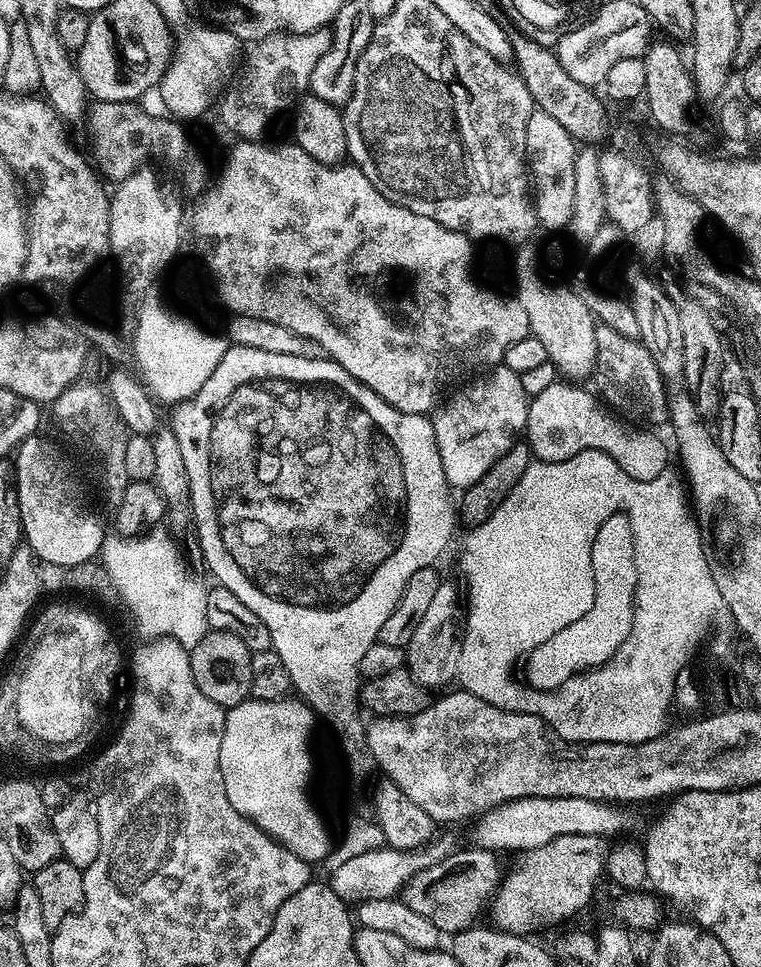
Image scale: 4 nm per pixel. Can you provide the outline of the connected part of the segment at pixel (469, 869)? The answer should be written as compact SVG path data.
M464 848L461 852L452 852L449 856L433 859L426 870L418 870L405 882L398 893L398 899L410 910L422 914L422 918L434 922L441 934L455 934L473 927L473 920L483 904L495 893L500 881L497 855L491 849Z

